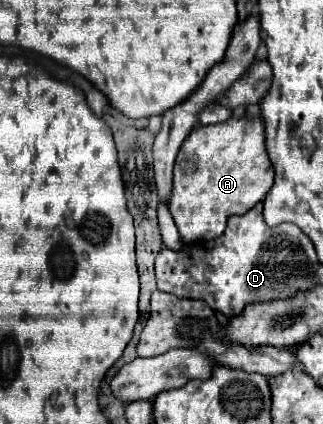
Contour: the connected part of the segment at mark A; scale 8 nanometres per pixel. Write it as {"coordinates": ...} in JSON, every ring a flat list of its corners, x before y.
{"coordinates":[[229,118,227,122,211,126,195,126,185,138,177,160,173,178,173,196,169,200,169,212,179,228,183,242,213,240,225,232,227,220,235,214,243,216,255,204,259,204,271,190,275,170,265,148,265,124,263,118]]}

